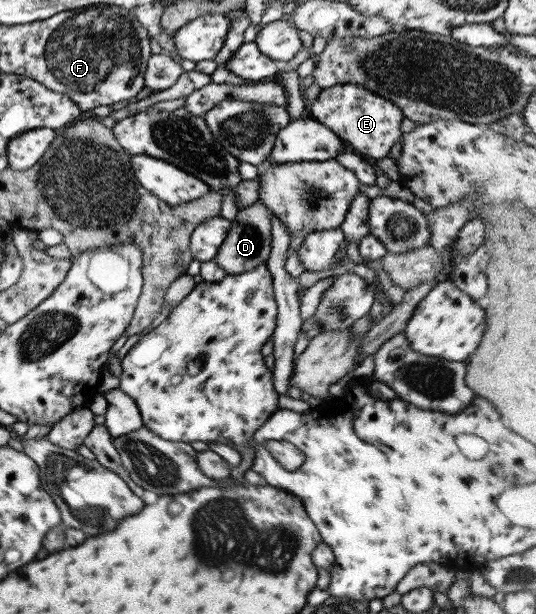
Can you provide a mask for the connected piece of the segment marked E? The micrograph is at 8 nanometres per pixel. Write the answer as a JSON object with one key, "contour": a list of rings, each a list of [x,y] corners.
{"contour":[[[335,84],[321,89],[315,100],[306,103],[306,116],[329,128],[341,138],[347,149],[359,152],[360,156],[371,162],[387,157],[389,148],[401,136],[399,124],[404,117],[401,109],[390,100],[375,96],[357,84]]]}

